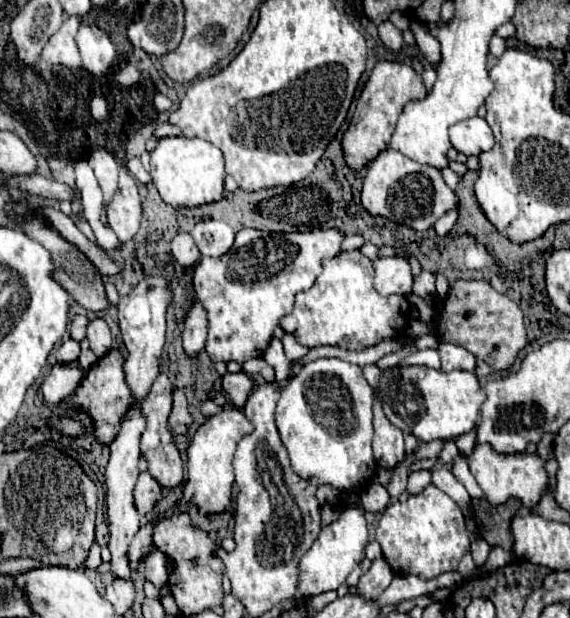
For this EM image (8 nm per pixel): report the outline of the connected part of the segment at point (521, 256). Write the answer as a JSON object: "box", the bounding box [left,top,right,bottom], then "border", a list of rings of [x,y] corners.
{"box":[450,171,554,271],"border":[[[466,171],[466,175],[462,177],[462,181],[460,181],[458,187],[456,187],[460,217],[458,217],[458,221],[456,221],[450,234],[454,236],[462,235],[462,233],[472,233],[472,235],[478,239],[478,243],[482,243],[482,245],[488,249],[488,253],[496,259],[496,263],[498,263],[500,267],[504,267],[504,269],[508,269],[508,271],[520,271],[524,265],[528,265],[530,261],[538,259],[538,257],[552,245],[552,241],[554,241],[554,227],[548,227],[548,231],[546,231],[542,237],[538,237],[538,239],[534,239],[534,241],[530,241],[530,243],[522,243],[522,245],[512,243],[512,241],[510,241],[508,237],[504,237],[504,235],[486,219],[486,215],[482,213],[482,209],[480,209],[480,205],[478,205],[478,199],[476,199],[476,195],[474,195],[474,183],[476,183],[476,179],[478,179],[478,173],[476,173],[476,171]]]}

